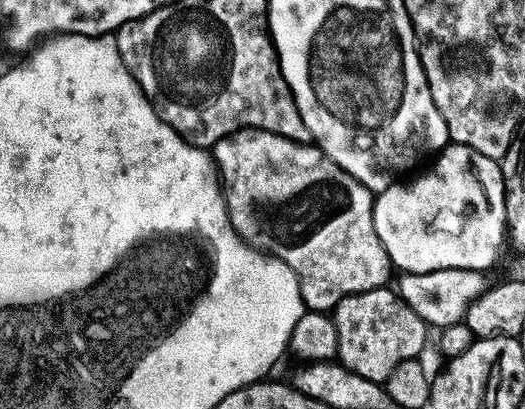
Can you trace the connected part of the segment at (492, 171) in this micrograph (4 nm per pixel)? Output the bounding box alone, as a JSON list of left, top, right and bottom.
[376,142,508,273]

